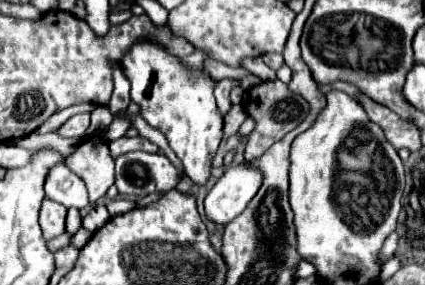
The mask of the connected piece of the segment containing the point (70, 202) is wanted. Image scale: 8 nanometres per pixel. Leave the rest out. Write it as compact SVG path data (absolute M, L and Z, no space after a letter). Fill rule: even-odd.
M66 161L56 163L48 175L46 175L46 183L44 183L44 191L46 197L52 201L62 203L64 207L76 207L76 209L84 209L88 205L88 193L84 187L84 181L68 171Z

